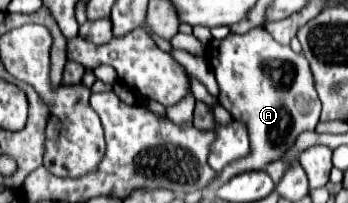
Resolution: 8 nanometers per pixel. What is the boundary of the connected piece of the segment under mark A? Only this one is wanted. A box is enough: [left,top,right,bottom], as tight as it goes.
[208,28,320,186]

